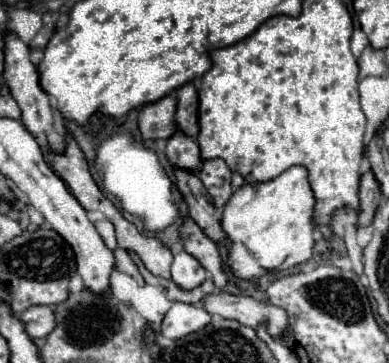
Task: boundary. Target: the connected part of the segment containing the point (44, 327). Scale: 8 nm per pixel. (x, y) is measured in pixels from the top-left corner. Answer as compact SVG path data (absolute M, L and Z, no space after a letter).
M45 305L29 307L21 313L21 321L25 323L25 331L31 339L47 337L55 329L55 313Z

